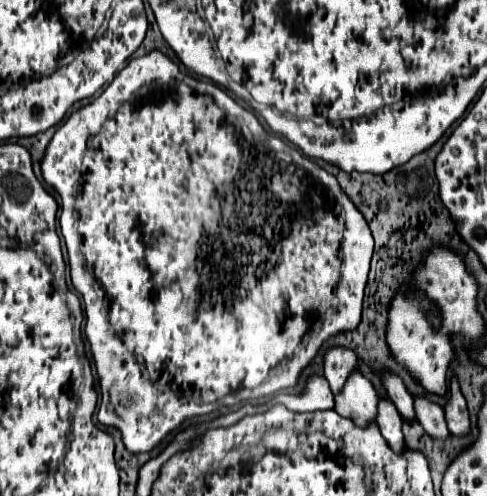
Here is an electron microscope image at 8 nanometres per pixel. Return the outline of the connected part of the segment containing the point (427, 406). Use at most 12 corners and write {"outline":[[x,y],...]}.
{"outline":[[413,396],[419,424],[435,438],[449,430],[439,404]]}

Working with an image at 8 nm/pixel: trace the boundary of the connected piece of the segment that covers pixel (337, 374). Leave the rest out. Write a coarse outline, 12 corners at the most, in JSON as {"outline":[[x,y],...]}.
{"outline":[[345,346],[329,348],[323,374],[335,394],[357,368],[357,356]]}

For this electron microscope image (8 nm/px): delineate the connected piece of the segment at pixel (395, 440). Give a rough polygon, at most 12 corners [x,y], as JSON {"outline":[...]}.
{"outline":[[379,398],[377,426],[395,452],[405,448],[401,414]]}

